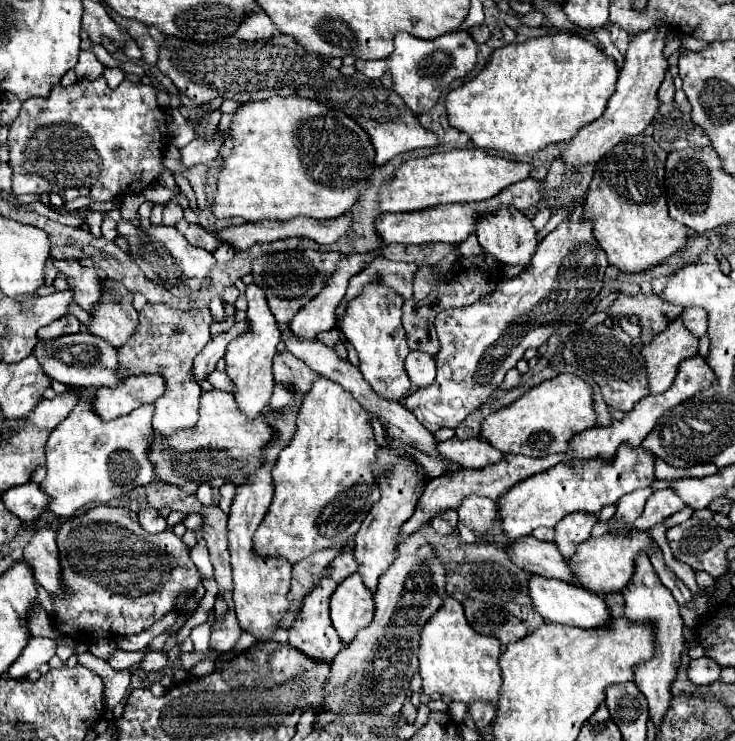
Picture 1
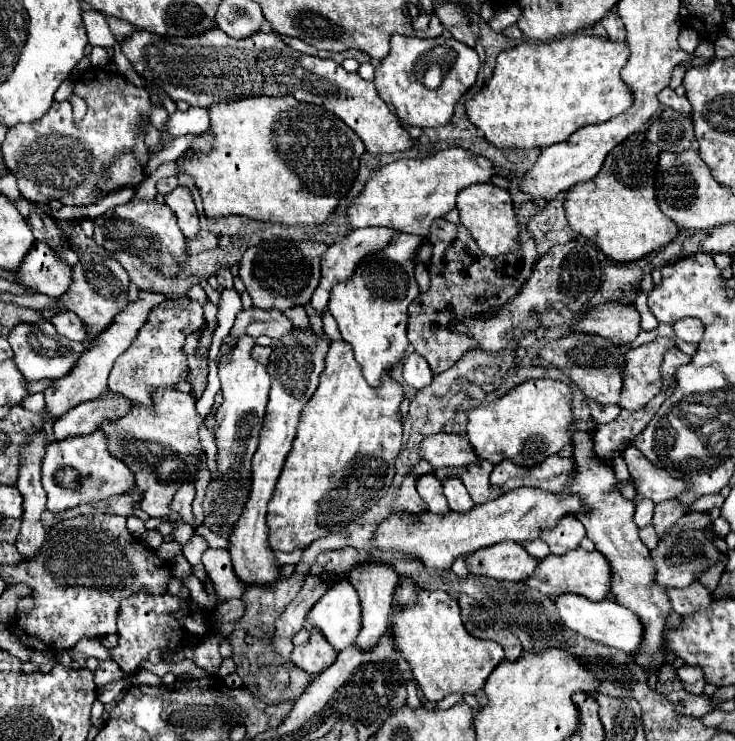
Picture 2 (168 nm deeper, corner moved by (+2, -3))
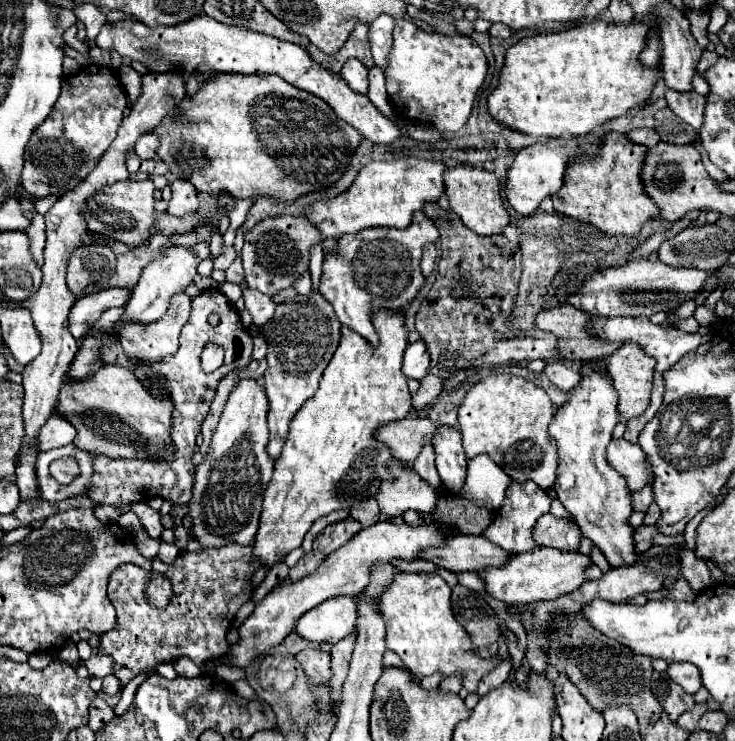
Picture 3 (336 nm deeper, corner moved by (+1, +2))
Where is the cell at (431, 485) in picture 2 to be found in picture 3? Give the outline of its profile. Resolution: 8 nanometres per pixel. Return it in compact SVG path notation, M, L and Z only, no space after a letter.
M426 444L422 448L422 452L418 454L418 458L410 464L428 484L434 484L434 486L440 486L440 476L438 476L438 470L436 470L436 462L434 462L434 450L432 450L432 444Z

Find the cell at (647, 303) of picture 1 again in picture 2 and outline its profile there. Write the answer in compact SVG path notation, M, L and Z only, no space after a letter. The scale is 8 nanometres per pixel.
M605 301L589 309L589 313L573 327L573 331L601 335L617 345L623 345L637 339L641 331L641 317L633 305Z

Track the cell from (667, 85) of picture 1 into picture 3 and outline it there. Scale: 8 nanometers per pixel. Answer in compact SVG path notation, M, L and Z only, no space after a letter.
M666 90L668 108L674 110L686 124L690 124L696 132L700 132L704 124L704 104L706 98L698 92L670 92Z

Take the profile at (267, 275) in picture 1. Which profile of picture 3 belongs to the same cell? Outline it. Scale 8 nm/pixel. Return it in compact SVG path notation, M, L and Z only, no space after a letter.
M268 216L260 220L248 234L242 246L242 262L250 288L274 296L284 288L292 288L294 280L308 270L310 246L320 240L320 232L302 216Z

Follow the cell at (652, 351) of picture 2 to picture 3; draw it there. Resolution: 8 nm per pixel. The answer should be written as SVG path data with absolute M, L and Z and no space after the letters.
M624 344L608 358L608 372L620 394L618 414L624 420L640 416L650 402L656 360L642 352L638 344Z

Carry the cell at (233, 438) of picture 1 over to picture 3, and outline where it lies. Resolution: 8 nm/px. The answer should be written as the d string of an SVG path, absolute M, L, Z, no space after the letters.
M102 364L84 380L64 376L54 414L62 416L76 428L74 446L110 458L146 458L172 460L174 446L170 444L172 402L158 400L140 380L120 364Z

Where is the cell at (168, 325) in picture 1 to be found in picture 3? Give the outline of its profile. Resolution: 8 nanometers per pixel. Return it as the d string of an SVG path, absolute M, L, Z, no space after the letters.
M176 294L170 300L166 314L152 324L126 322L120 330L120 344L128 358L160 360L178 350L178 336L182 324L190 316L190 296Z

